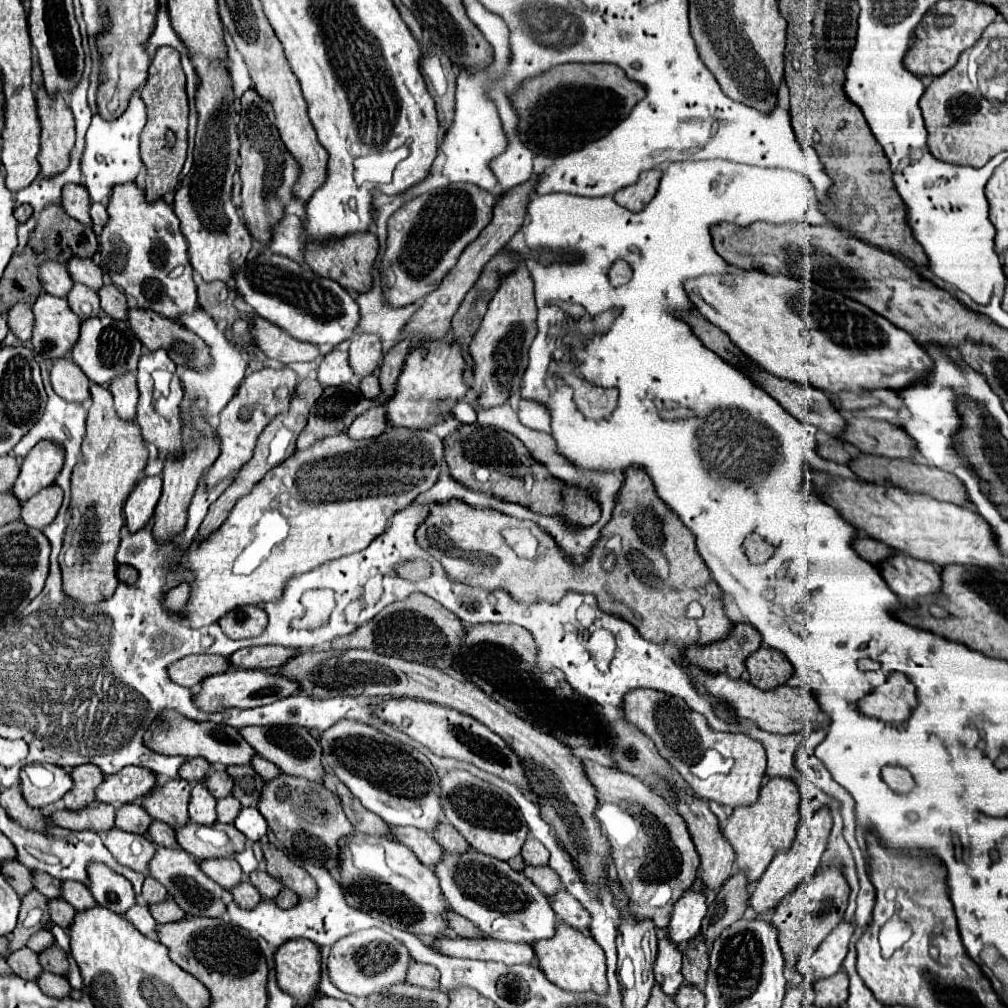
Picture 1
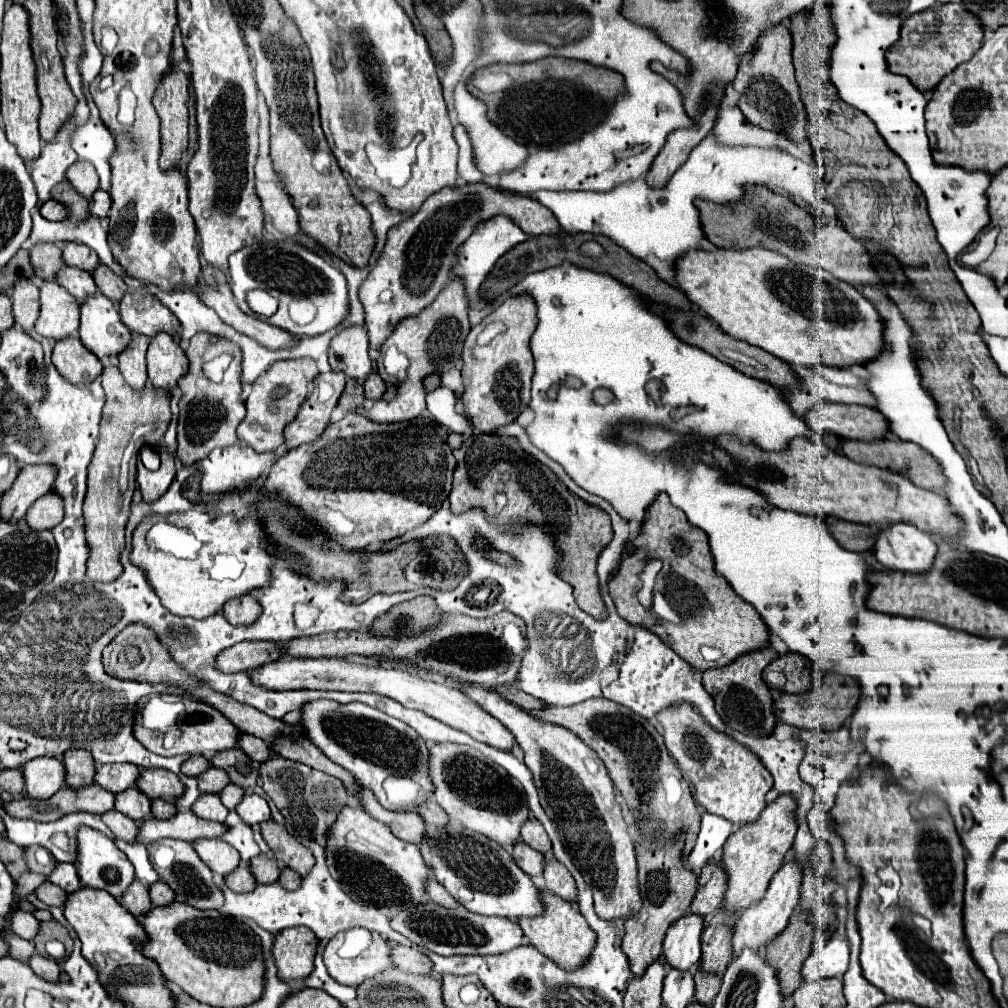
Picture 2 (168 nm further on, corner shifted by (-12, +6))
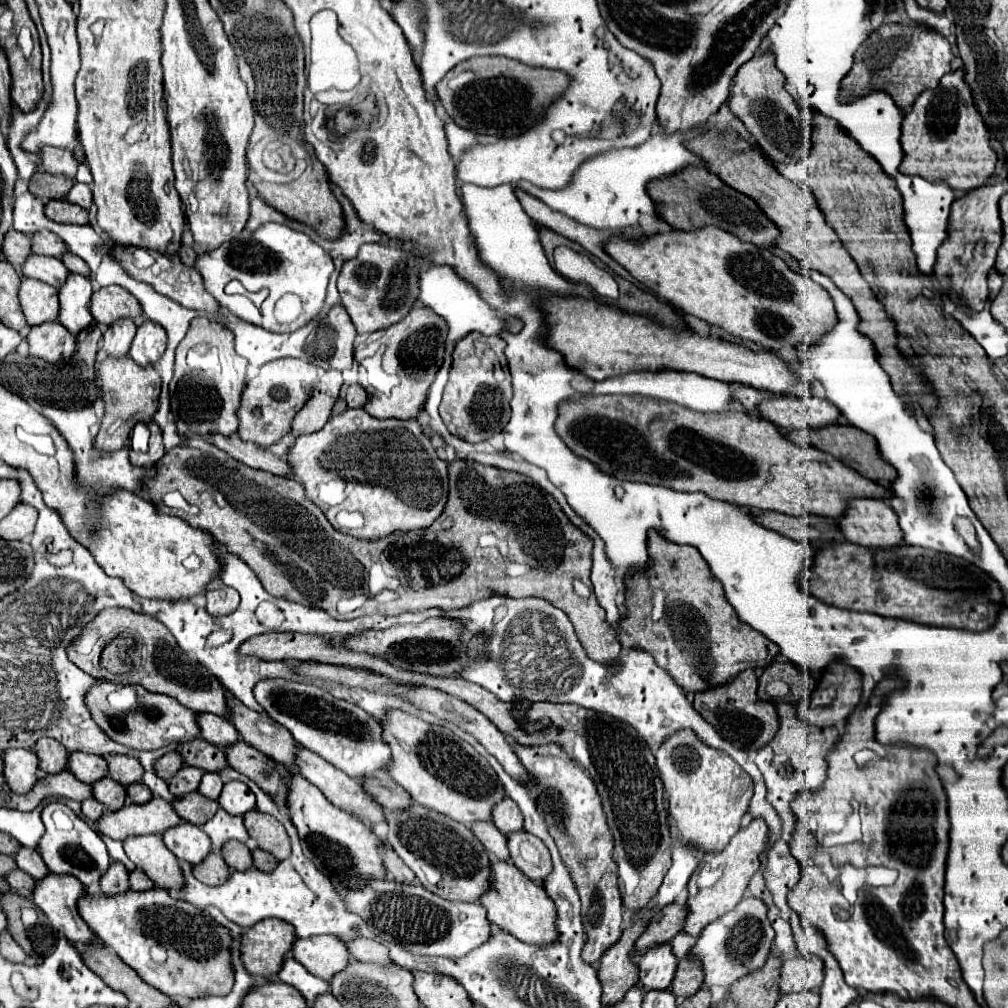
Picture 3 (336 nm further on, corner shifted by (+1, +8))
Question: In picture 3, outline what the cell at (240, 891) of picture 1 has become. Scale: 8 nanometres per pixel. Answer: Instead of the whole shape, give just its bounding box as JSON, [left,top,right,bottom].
[192,850,230,886]

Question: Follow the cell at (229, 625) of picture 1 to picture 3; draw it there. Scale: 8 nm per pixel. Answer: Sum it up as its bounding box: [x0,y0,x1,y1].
[206,586,240,616]

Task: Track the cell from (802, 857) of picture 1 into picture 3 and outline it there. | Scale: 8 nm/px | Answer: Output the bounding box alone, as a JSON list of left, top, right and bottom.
[690,896,774,986]

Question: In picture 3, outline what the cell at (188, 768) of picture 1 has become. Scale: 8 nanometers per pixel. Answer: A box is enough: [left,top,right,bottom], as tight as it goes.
[154,752,182,780]

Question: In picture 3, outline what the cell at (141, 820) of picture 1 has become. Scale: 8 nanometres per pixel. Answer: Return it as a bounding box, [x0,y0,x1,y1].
[92,778,126,810]

